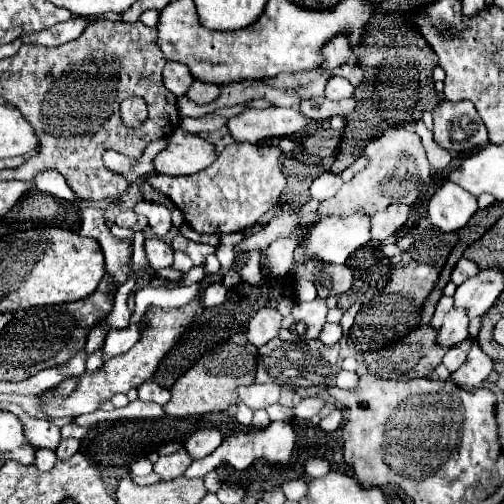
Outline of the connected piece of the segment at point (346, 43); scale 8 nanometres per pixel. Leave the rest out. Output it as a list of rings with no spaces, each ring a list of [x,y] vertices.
[[[339,33],[331,41],[327,41],[327,47],[323,47],[321,55],[323,63],[317,67],[317,71],[335,71],[341,65],[345,65],[353,55],[351,39],[347,37],[347,33]]]

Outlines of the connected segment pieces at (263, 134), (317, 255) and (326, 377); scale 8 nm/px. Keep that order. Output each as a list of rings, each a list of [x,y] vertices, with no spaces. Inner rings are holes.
[[[269,107],[249,109],[239,117],[229,119],[227,127],[233,141],[261,143],[291,133],[299,133],[307,127],[309,119],[303,117],[295,107]]]
[[[357,215],[355,219],[323,219],[315,223],[301,243],[297,245],[297,263],[323,261],[323,263],[345,263],[347,257],[363,247],[371,239],[369,217]]]
[[[271,339],[259,349],[257,357],[257,383],[277,383],[281,389],[291,389],[301,399],[315,397],[327,387],[335,385],[335,375],[339,373],[339,345],[323,345],[321,341],[307,341],[301,345],[285,343],[281,339]]]

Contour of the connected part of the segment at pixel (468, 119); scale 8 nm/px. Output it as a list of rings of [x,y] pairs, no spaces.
[[[443,101],[433,111],[433,133],[435,141],[451,153],[469,151],[489,143],[487,129],[471,101]]]

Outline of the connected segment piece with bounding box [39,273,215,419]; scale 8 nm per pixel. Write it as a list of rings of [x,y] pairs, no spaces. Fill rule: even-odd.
[[[205,273],[205,277],[199,281],[199,293],[183,307],[173,307],[173,309],[161,309],[161,307],[149,307],[147,309],[147,319],[145,319],[145,327],[141,329],[141,339],[123,355],[115,355],[109,361],[105,361],[97,371],[93,373],[83,373],[77,379],[77,387],[69,397],[59,397],[53,395],[51,389],[47,389],[45,393],[39,395],[41,403],[41,411],[49,417],[49,419],[57,419],[57,417],[79,417],[85,413],[93,413],[95,409],[101,407],[101,403],[107,403],[113,395],[117,393],[127,393],[133,387],[143,385],[145,381],[149,381],[155,371],[157,365],[161,363],[161,359],[173,349],[173,345],[179,341],[179,337],[187,331],[187,327],[191,325],[191,321],[195,321],[195,317],[199,313],[205,311],[201,295],[205,293],[207,287],[211,287],[215,281],[209,281],[211,273]]]

